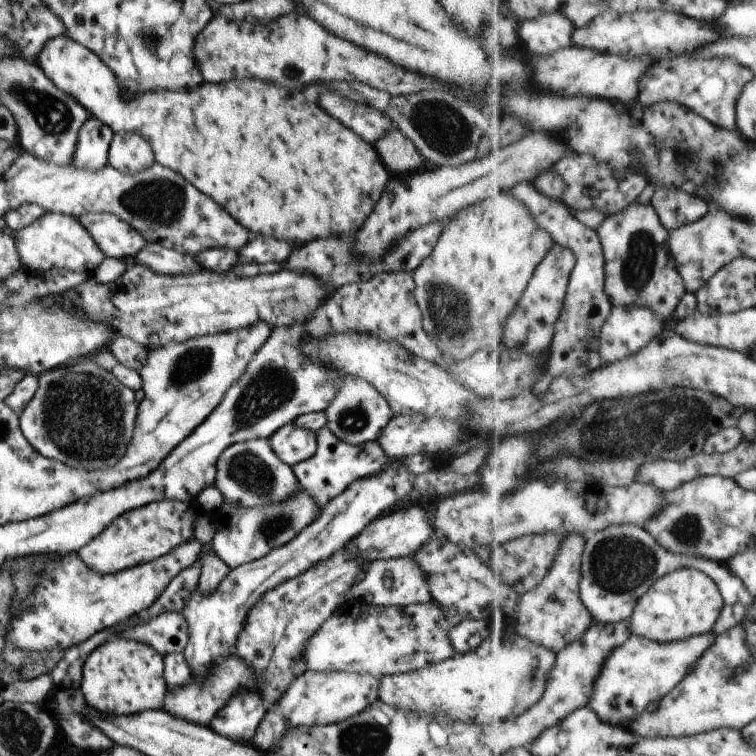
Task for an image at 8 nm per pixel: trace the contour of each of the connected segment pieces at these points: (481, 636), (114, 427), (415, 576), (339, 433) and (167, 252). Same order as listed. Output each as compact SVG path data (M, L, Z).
M463 619L452 627L450 636L456 653L475 651L488 638L491 622L480 619Z
M82 358L82 362L71 361L39 374L38 390L19 415L20 430L38 454L88 472L104 470L120 462L128 450L130 440L134 438L138 414L135 391L124 386L112 372L104 370L98 363L94 364L92 358Z
M411 556L369 563L364 578L348 590L345 598L349 603L362 599L366 604L385 607L419 605L432 601L426 576L420 572L416 560L412 560Z
M345 375L334 400L325 408L327 424L330 432L351 445L364 444L377 441L381 430L392 420L392 408L388 406L386 398L366 380L351 375Z
M156 242L147 243L133 258L136 264L146 266L158 274L192 274L201 269L192 255L164 248Z

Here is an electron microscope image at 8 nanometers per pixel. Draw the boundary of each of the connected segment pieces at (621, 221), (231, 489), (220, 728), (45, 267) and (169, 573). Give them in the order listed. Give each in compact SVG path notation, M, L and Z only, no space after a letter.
M638 201L625 211L609 215L598 231L608 264L608 296L614 306L648 306L662 318L675 317L688 294L687 282L672 252L672 231L664 224L656 207Z
M257 439L233 444L220 454L216 465L214 486L223 497L222 504L244 506L244 508L256 508L256 506L268 506L268 503L278 504L290 498L300 490L300 482L291 466L288 466L270 446L269 439Z
M258 691L238 692L224 702L224 708L210 720L209 727L232 742L252 744L257 726L267 709Z
M45 212L36 222L15 232L14 240L22 267L42 273L66 269L92 274L106 258L86 228L74 217L64 214Z
M192 538L160 558L114 574L98 574L90 570L78 553L59 555L58 560L44 564L42 578L38 578L34 592L20 604L12 606L12 620L4 638L17 649L44 652L60 648L65 651L97 632L145 612L175 576L194 564L200 552L201 542Z

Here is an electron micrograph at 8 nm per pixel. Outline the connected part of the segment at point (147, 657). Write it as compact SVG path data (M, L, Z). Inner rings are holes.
M118 638L101 644L88 655L82 668L80 690L85 704L102 714L124 716L160 710L167 691L163 672L163 656L153 646Z

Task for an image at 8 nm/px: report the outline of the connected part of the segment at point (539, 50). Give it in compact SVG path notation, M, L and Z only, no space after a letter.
M563 10L540 16L536 20L521 22L521 40L528 46L528 54L548 56L574 46L574 22Z

